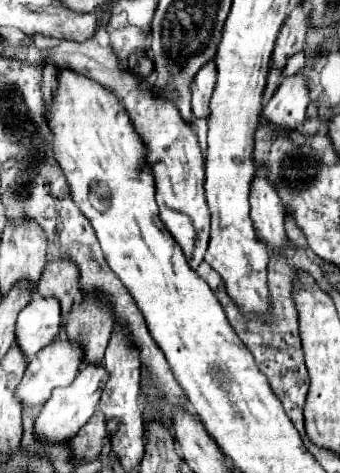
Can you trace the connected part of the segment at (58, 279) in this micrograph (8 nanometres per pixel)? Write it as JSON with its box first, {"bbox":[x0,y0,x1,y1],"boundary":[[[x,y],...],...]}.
{"bbox":[37,261,79,319],"boundary":[[[49,261],[37,285],[37,293],[41,297],[55,297],[61,305],[61,317],[67,319],[73,309],[73,301],[79,295],[77,265],[71,261]]]}

